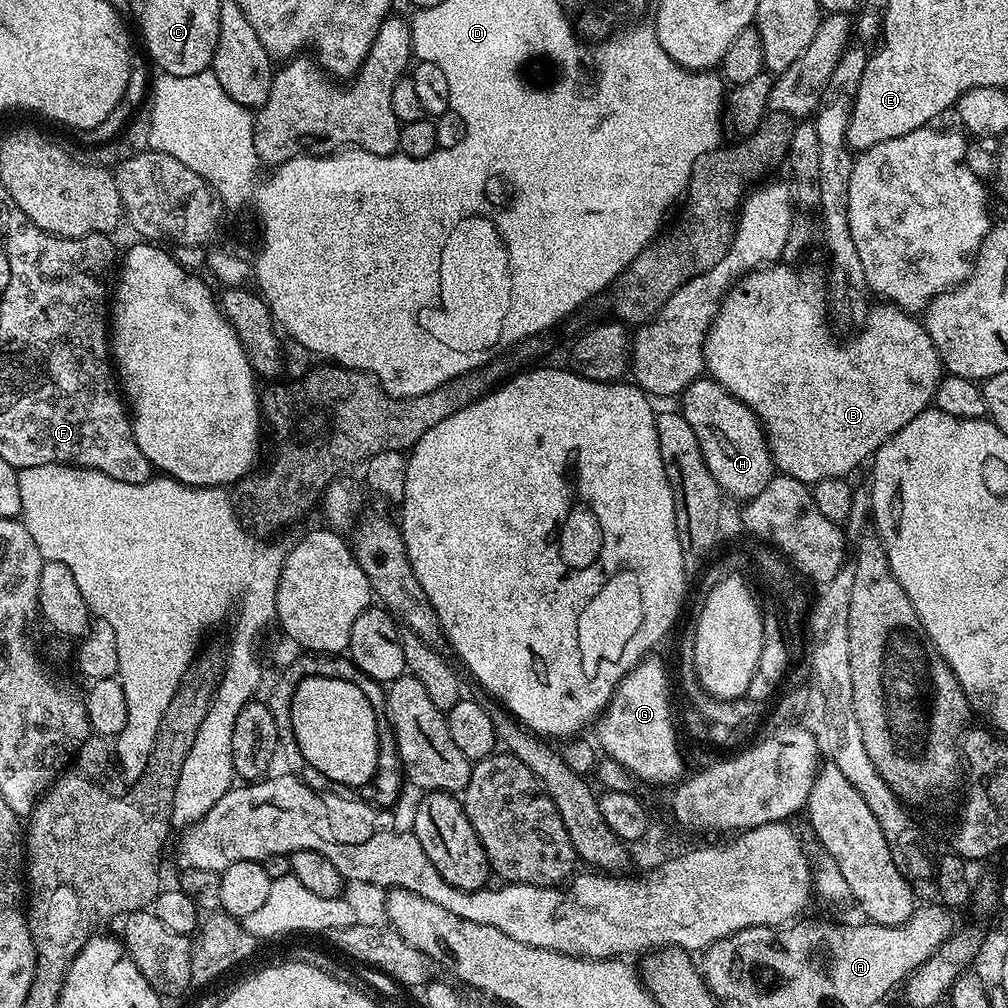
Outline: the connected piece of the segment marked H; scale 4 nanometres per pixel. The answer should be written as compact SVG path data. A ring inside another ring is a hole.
M708 378L693 380L684 389L682 399L682 415L700 444L704 465L716 480L721 493L728 495L729 492L739 502L747 502L757 496L772 480L774 465L752 413Z

